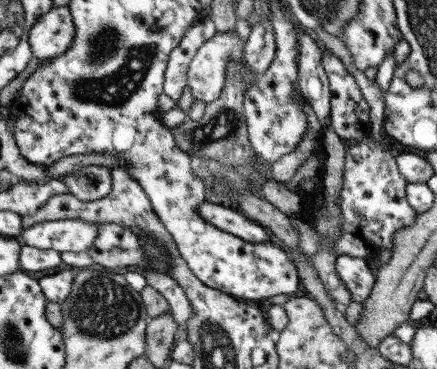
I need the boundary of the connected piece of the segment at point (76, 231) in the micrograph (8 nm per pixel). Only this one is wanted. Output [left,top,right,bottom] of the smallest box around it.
[18,220,99,253]

